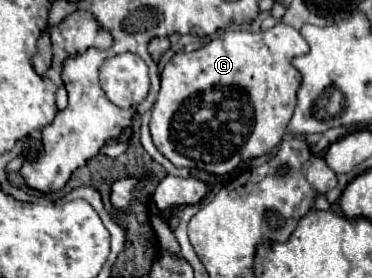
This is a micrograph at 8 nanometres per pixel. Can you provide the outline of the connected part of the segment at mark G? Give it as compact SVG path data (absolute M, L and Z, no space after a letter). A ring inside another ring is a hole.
M280 22L264 32L224 30L206 46L188 54L172 56L172 60L162 70L160 94L152 108L150 134L156 148L178 168L200 168L212 174L232 172L242 160L270 152L280 144L286 132L302 80L300 72L290 64L290 60L306 52L308 44L300 32Z

